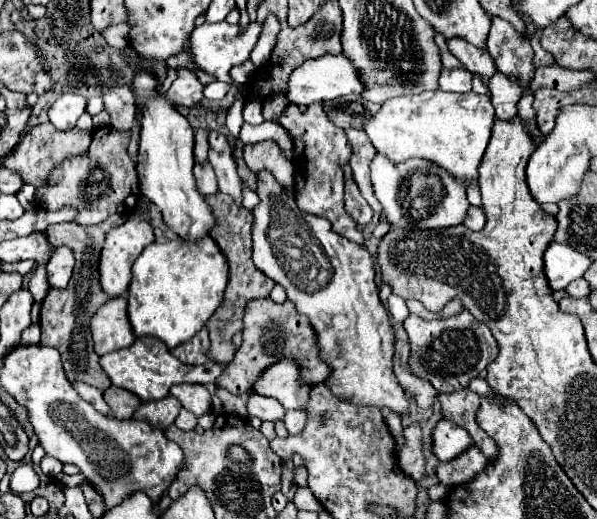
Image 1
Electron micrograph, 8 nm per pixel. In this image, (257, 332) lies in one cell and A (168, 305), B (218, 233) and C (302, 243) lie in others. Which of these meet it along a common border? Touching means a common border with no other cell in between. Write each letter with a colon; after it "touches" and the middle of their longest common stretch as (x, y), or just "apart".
A: apart
B: touches (245, 306)
C: touches (314, 334)

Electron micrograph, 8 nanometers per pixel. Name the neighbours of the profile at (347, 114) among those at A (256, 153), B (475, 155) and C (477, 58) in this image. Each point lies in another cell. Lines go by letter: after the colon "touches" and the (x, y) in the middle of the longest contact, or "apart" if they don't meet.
A: apart
B: touches (371, 118)
C: apart

